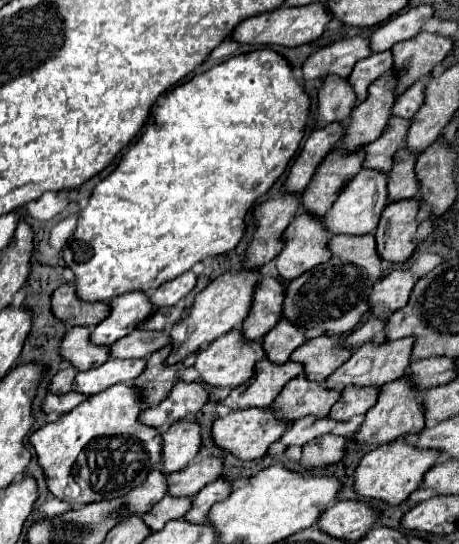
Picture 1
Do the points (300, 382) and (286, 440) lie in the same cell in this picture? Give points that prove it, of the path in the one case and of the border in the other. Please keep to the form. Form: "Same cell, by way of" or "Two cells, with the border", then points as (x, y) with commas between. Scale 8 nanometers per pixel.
Two cells, with the border (286, 429), (291, 428), (291, 426), (293, 426), (293, 424), (297, 420), (306, 418), (307, 416), (314, 416), (318, 419), (328, 417)

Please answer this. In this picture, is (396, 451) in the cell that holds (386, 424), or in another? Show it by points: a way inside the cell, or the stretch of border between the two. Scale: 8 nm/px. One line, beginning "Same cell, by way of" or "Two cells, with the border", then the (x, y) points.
Two cells, with the border (370, 451), (372, 449), (375, 449), (377, 446), (382, 446), (383, 444), (390, 444), (391, 442), (396, 442), (400, 439), (411, 439)

